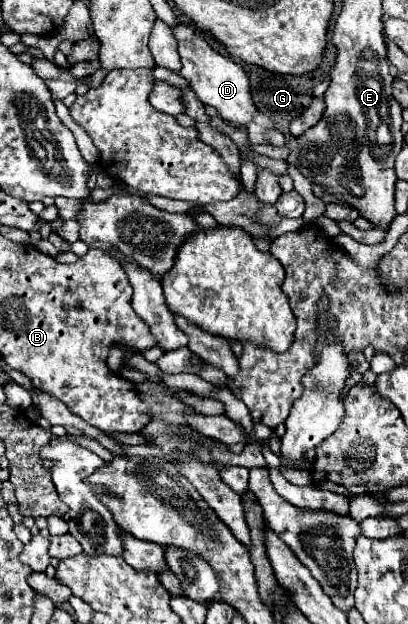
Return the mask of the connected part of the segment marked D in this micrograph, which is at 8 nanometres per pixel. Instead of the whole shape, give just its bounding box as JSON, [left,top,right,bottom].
[174,25,258,129]

